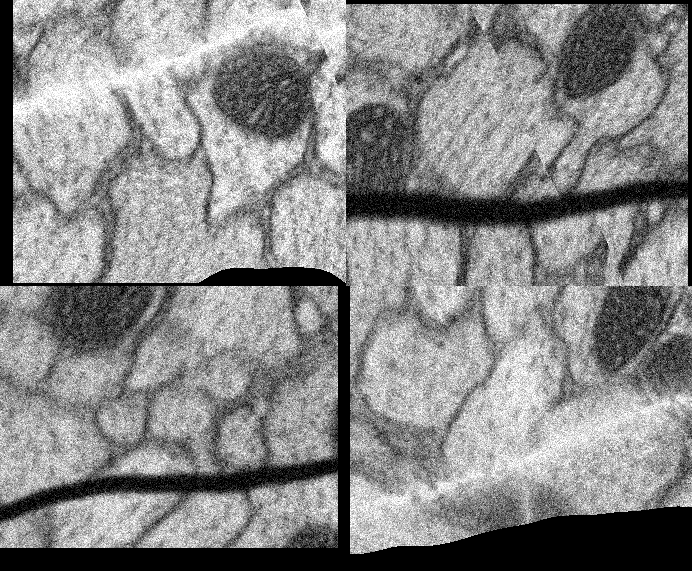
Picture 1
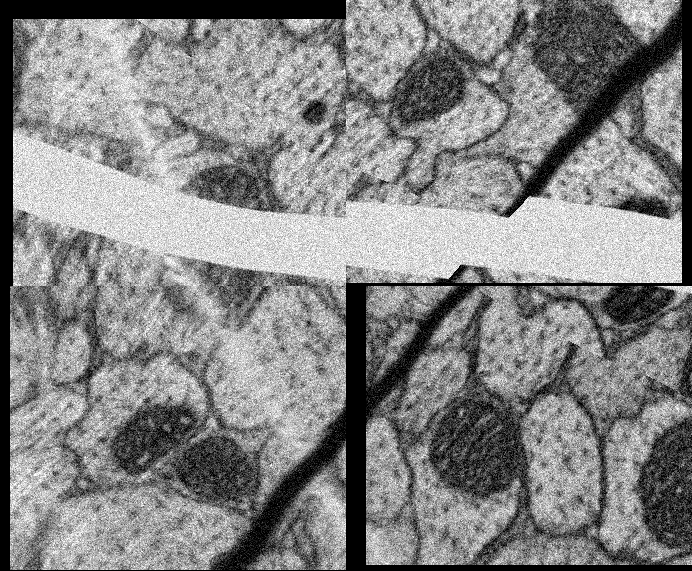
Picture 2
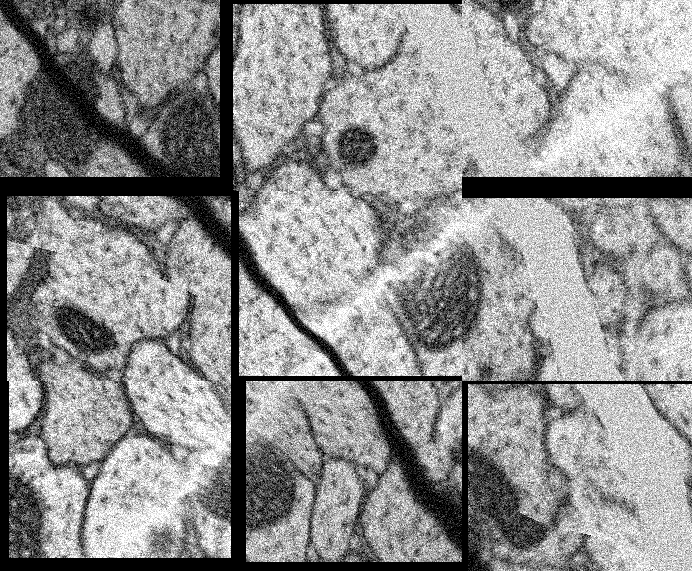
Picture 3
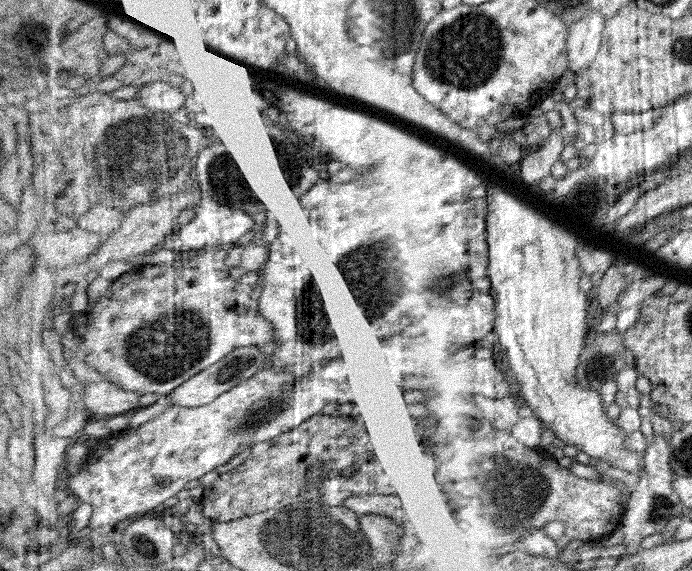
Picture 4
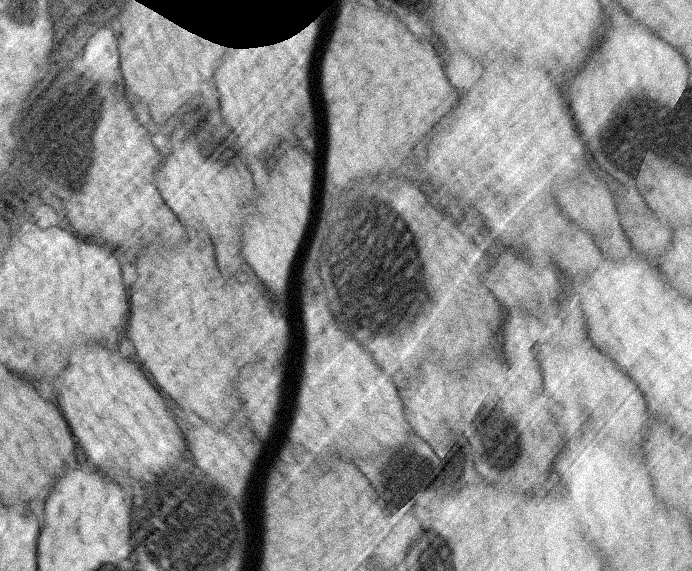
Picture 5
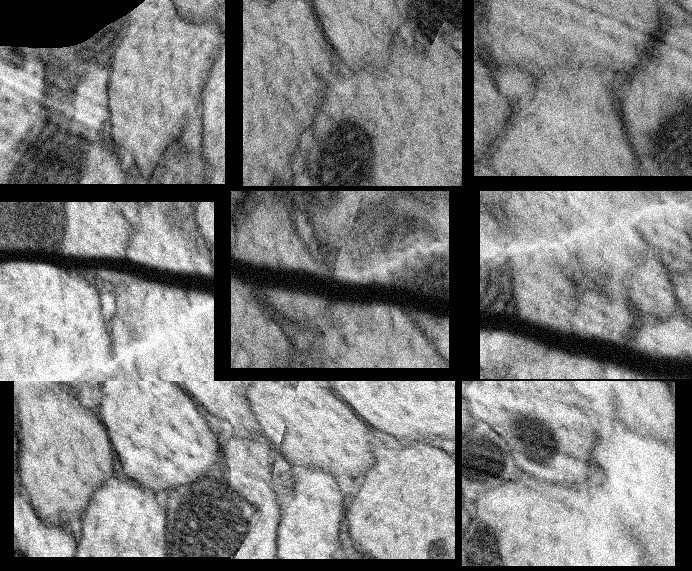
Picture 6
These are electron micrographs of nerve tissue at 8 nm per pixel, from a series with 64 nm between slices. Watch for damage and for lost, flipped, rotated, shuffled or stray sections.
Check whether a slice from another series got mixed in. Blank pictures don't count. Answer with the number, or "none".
4

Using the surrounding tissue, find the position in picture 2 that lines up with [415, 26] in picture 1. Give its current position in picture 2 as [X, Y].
[284, 125]

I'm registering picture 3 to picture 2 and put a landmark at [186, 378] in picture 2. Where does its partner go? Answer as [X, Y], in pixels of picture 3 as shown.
[456, 394]

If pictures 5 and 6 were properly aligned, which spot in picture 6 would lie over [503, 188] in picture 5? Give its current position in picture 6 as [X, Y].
[568, 214]

